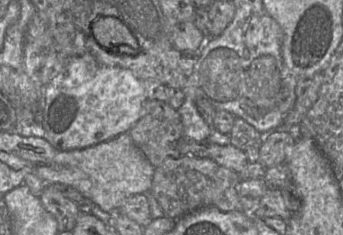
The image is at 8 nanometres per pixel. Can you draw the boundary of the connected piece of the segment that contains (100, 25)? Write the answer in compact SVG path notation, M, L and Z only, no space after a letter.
M101 16L92 24L95 41L104 49L124 50L121 46L139 49L136 38L120 20L115 17Z

